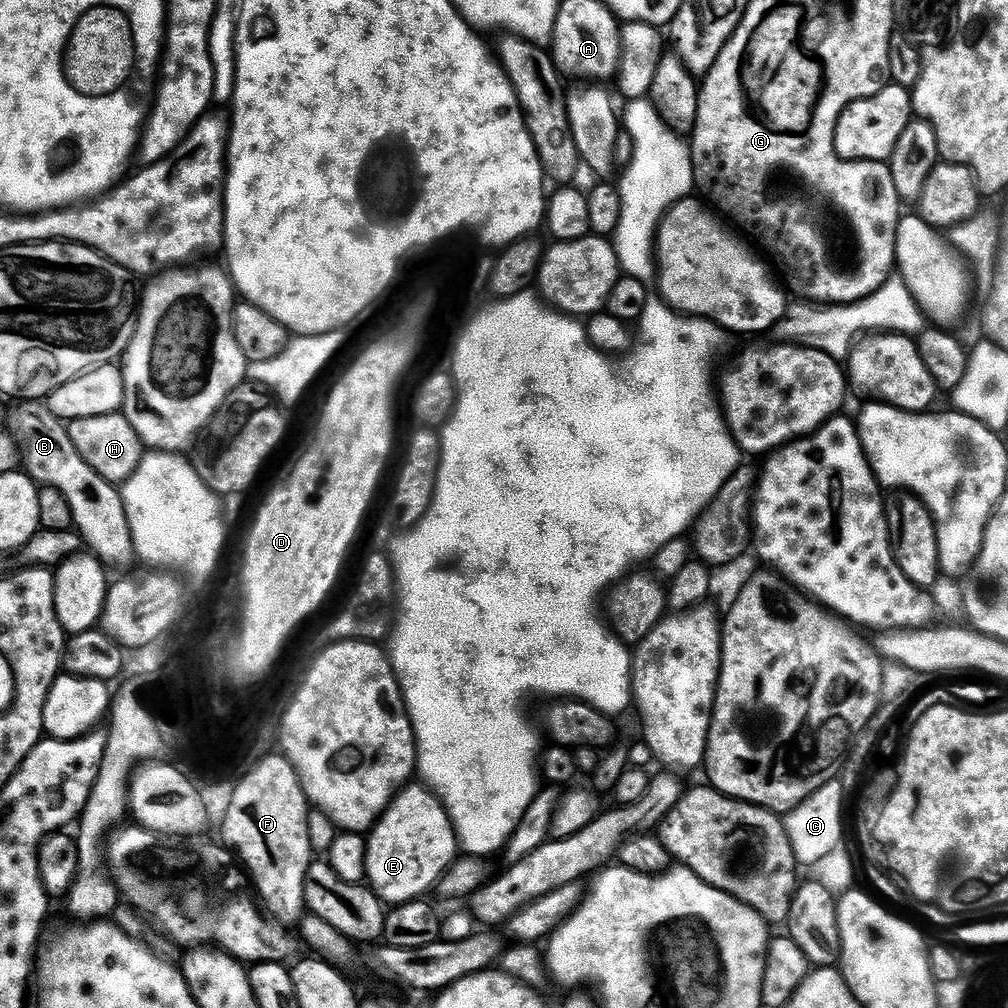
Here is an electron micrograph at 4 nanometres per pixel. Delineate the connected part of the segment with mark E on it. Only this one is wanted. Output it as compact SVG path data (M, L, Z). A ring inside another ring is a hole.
M412 782L396 793L384 815L376 821L367 833L368 853L366 854L366 880L373 892L385 905L409 904L411 900L421 899L425 894L437 887L444 873L458 859L458 841L456 831L452 828L452 820L448 811L440 803L436 793L420 782Z

